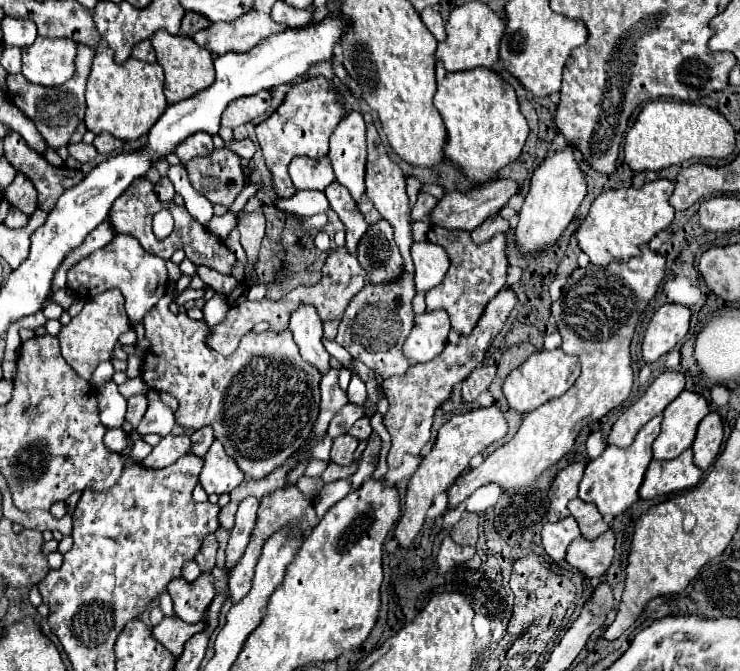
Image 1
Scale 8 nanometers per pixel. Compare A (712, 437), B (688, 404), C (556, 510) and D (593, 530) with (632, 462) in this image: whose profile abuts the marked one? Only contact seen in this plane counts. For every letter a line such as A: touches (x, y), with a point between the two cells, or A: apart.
A: apart
B: touches (657, 436)
C: touches (580, 479)
D: touches (595, 505)

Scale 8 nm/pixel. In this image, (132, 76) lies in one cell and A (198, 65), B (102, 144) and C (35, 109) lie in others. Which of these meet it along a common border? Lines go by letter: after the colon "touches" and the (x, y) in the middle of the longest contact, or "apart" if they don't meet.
A: touches (163, 81)
B: touches (111, 134)
C: touches (85, 85)

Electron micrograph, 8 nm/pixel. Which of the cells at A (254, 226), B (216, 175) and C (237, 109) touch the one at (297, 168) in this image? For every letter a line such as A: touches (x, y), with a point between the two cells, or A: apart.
A: apart
B: apart
C: apart

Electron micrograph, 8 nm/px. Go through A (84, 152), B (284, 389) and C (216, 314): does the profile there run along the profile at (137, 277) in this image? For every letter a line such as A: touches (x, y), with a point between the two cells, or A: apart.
A: apart
B: touches (153, 306)
C: apart

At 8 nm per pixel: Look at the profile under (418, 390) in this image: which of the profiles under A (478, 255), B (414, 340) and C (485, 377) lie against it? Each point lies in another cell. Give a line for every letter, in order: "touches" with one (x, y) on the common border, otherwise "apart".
A: touches (482, 314)
B: touches (432, 359)
C: touches (468, 374)

